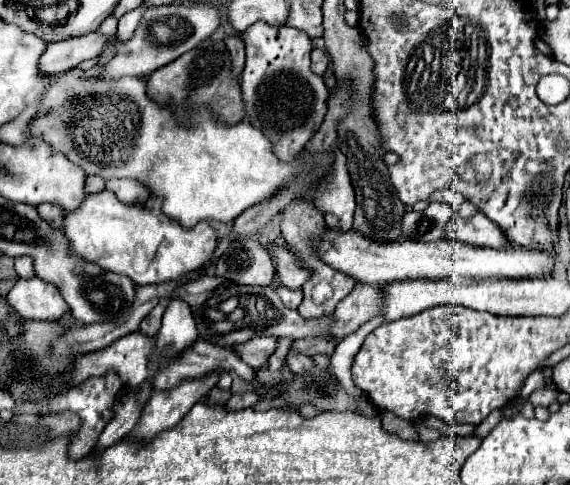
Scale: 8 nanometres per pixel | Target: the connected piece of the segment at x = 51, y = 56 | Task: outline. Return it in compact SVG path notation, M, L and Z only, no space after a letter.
M100 33L48 43L46 51L40 57L40 71L42 75L56 75L56 73L74 69L78 63L98 57L104 45L106 45L106 39L102 39Z

